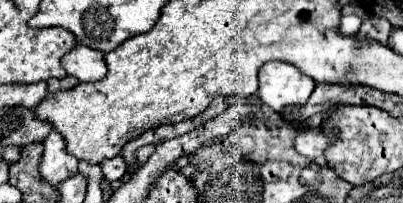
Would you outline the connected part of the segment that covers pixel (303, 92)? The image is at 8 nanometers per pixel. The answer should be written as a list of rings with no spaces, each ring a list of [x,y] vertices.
[[[270,62],[264,64],[258,72],[258,96],[272,110],[282,114],[284,108],[294,108],[306,104],[310,94],[314,92],[316,82],[298,72],[292,64]]]

